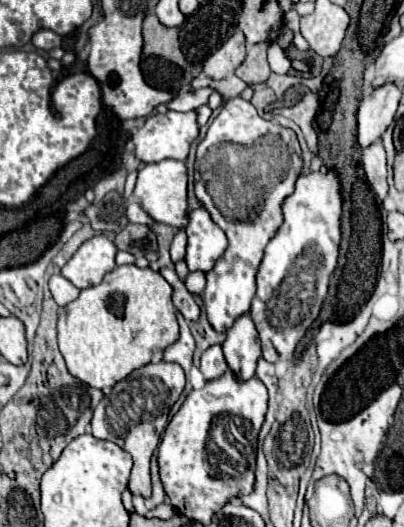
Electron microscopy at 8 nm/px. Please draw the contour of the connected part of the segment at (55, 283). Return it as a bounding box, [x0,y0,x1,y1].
[49,275,79,307]

